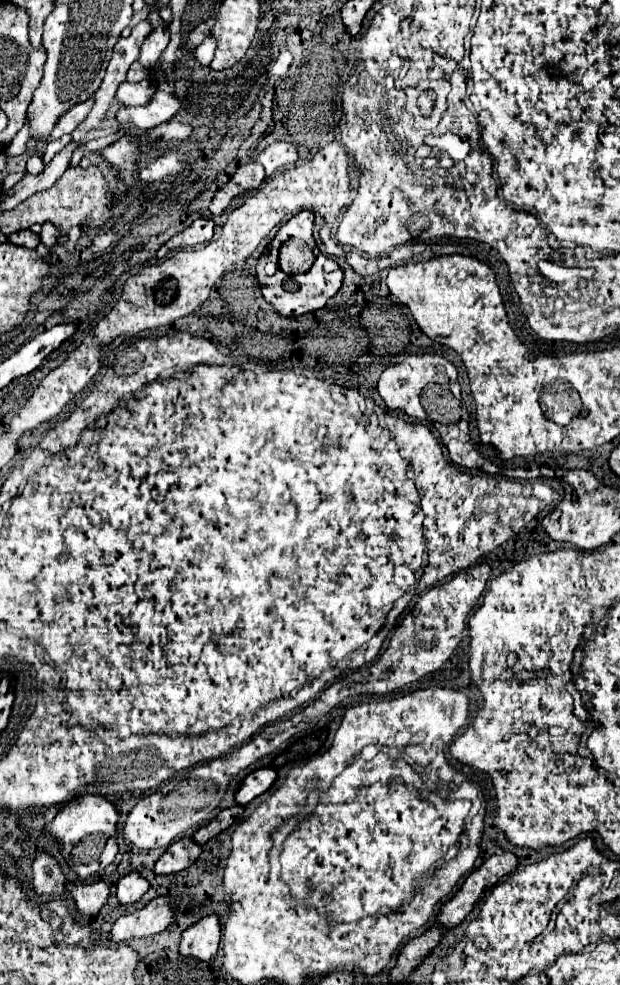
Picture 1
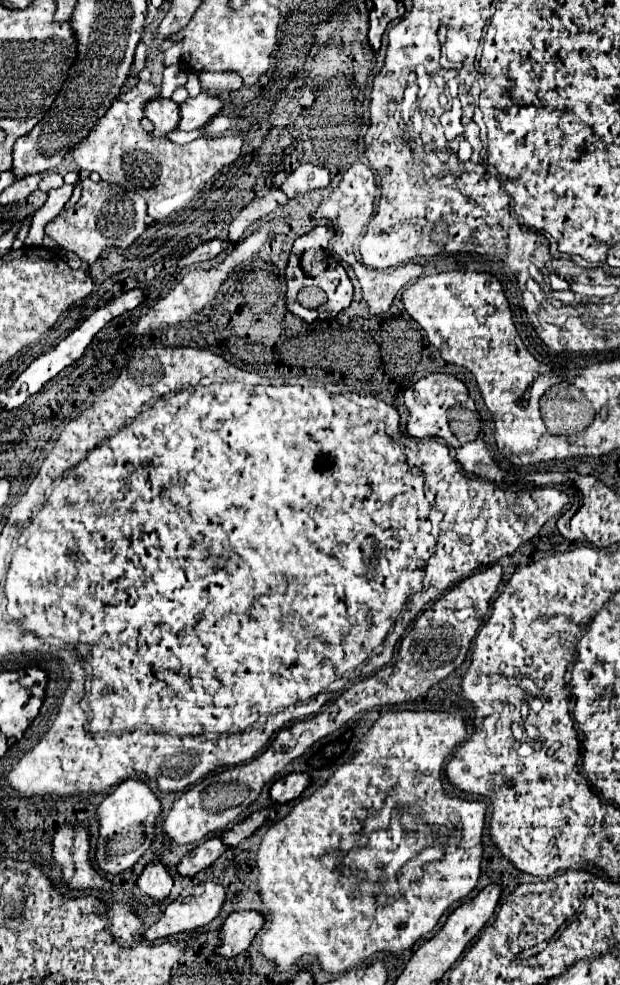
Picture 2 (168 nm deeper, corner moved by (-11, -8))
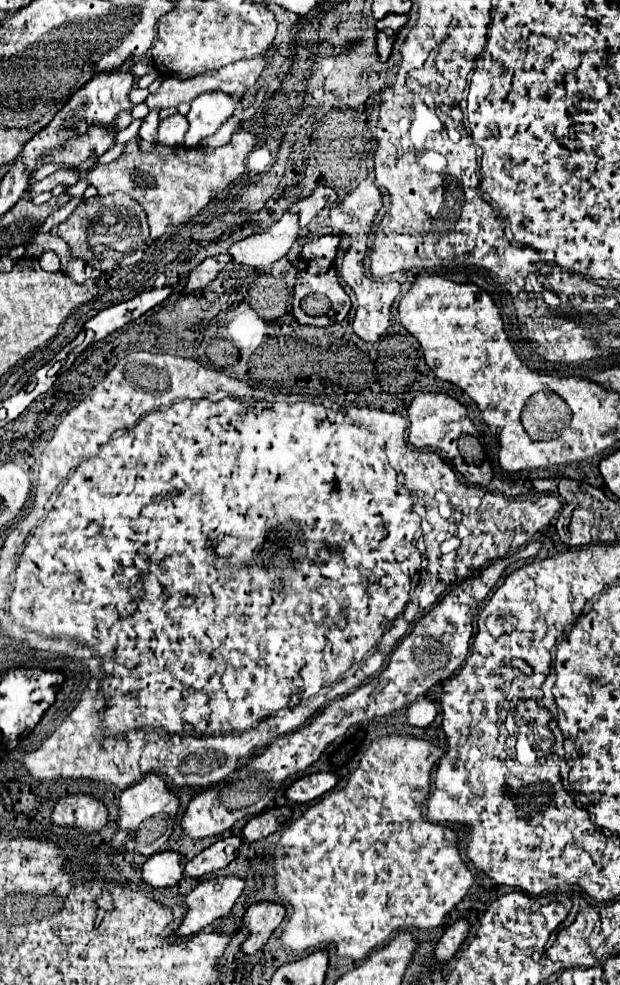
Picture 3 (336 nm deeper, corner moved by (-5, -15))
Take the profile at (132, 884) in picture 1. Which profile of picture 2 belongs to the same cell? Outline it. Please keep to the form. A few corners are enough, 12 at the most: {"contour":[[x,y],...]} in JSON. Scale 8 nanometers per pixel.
{"contour":[[155,860],[145,866],[137,886],[151,898],[169,896],[173,878]]}

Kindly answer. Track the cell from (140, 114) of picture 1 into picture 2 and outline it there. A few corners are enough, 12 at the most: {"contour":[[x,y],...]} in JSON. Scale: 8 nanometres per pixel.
{"contour":[[201,92],[181,104],[179,130],[203,128],[223,102]]}

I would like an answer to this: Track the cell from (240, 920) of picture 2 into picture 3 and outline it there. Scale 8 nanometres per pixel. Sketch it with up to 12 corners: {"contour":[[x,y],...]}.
{"contour":[[253,903],[243,915],[243,953],[261,949],[283,921],[277,903]]}

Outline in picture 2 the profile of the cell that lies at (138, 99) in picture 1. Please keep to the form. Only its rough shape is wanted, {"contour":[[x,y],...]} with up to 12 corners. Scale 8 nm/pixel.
{"contour":[[157,98],[147,104],[145,116],[155,134],[165,138],[177,130],[179,106]]}

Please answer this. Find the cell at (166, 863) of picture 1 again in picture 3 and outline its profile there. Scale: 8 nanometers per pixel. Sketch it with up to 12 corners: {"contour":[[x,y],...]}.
{"contour":[[231,835],[195,855],[187,865],[189,877],[201,877],[227,867],[241,847]]}

